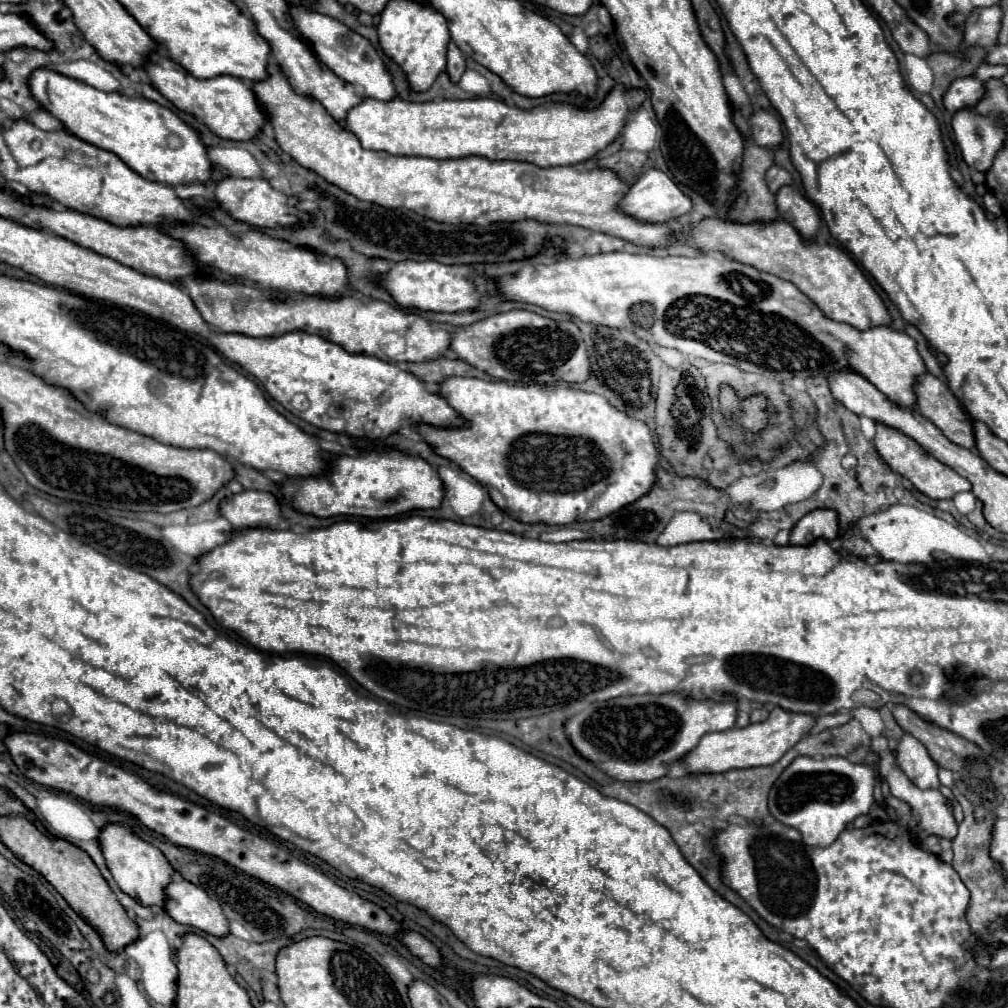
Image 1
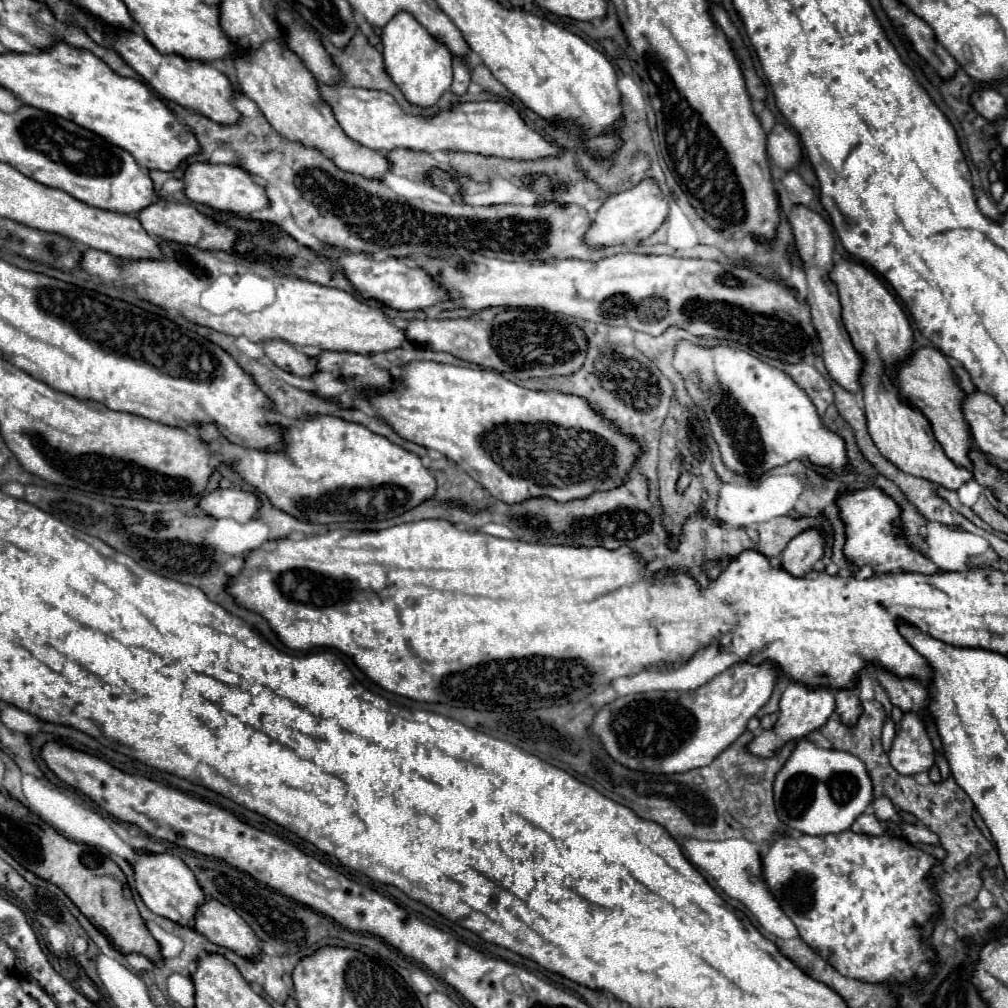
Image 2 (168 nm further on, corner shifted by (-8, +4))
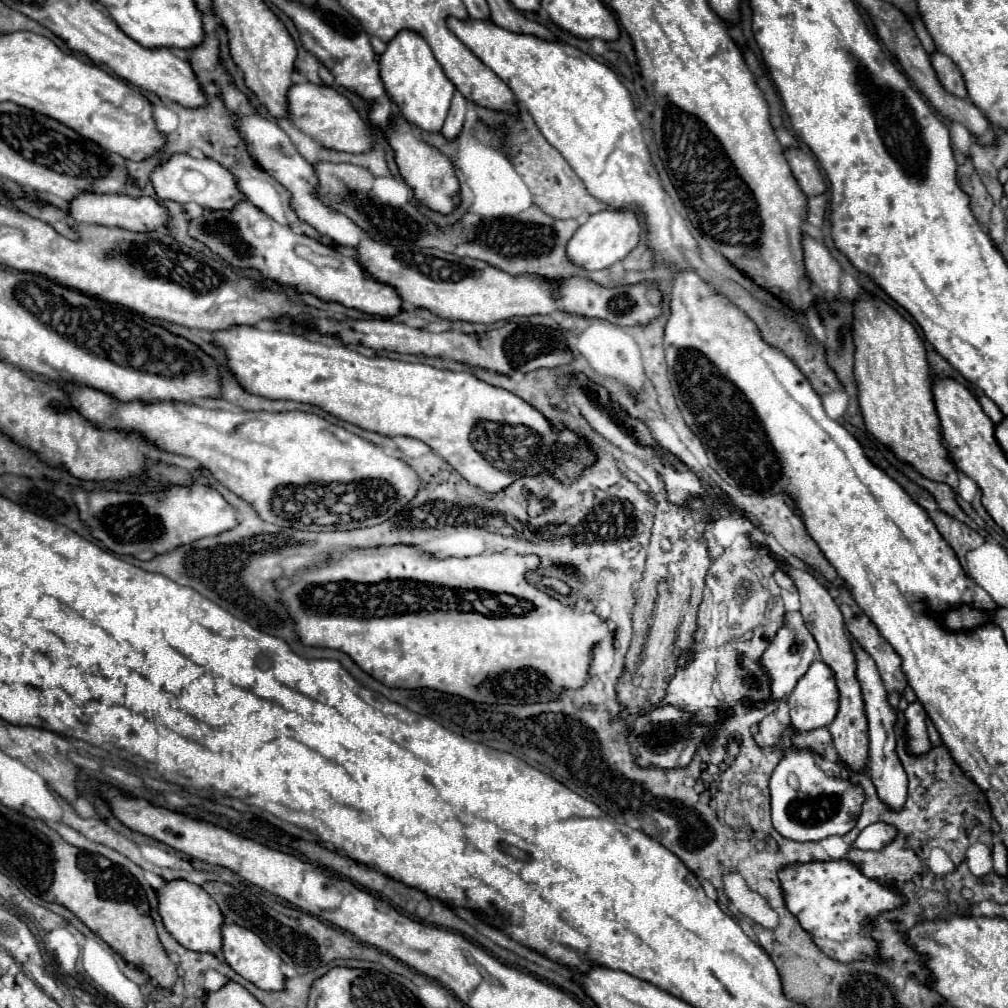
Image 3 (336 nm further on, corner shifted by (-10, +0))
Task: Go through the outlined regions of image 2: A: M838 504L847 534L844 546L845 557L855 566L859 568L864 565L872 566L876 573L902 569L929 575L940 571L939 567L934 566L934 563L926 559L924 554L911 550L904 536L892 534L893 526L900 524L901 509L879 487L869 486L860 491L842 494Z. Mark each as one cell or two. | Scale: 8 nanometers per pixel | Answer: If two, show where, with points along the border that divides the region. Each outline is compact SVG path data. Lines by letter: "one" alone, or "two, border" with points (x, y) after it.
A: one

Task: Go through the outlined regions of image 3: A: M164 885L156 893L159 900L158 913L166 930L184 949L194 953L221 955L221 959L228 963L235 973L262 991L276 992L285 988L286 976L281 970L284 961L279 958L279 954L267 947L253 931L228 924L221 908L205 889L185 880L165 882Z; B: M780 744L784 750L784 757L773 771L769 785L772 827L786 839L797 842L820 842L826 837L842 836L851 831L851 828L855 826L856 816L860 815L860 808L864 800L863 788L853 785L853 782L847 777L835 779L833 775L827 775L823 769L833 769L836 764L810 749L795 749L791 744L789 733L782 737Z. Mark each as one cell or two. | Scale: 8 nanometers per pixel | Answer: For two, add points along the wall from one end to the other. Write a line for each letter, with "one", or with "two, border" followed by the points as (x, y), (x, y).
A: two, border (225, 921), (221, 925), (221, 954)
B: one

